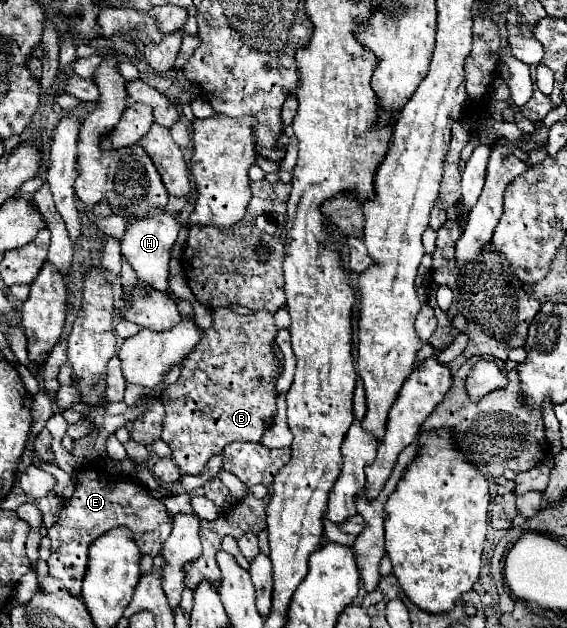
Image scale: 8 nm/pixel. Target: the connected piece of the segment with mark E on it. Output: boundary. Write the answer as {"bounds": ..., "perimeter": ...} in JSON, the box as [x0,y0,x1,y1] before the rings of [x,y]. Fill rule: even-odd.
{"bounds":[48,462,172,596],"perimeter":[[[90,462],[76,474],[74,492],[70,500],[62,506],[56,524],[48,530],[48,538],[52,540],[52,554],[48,558],[50,574],[62,580],[72,596],[80,596],[82,578],[88,566],[90,544],[98,536],[118,526],[124,526],[132,532],[132,540],[140,548],[140,554],[156,558],[160,554],[162,544],[170,536],[172,518],[166,514],[164,504],[156,502],[150,492],[134,478],[110,478],[110,474],[104,470],[104,462]]]}

